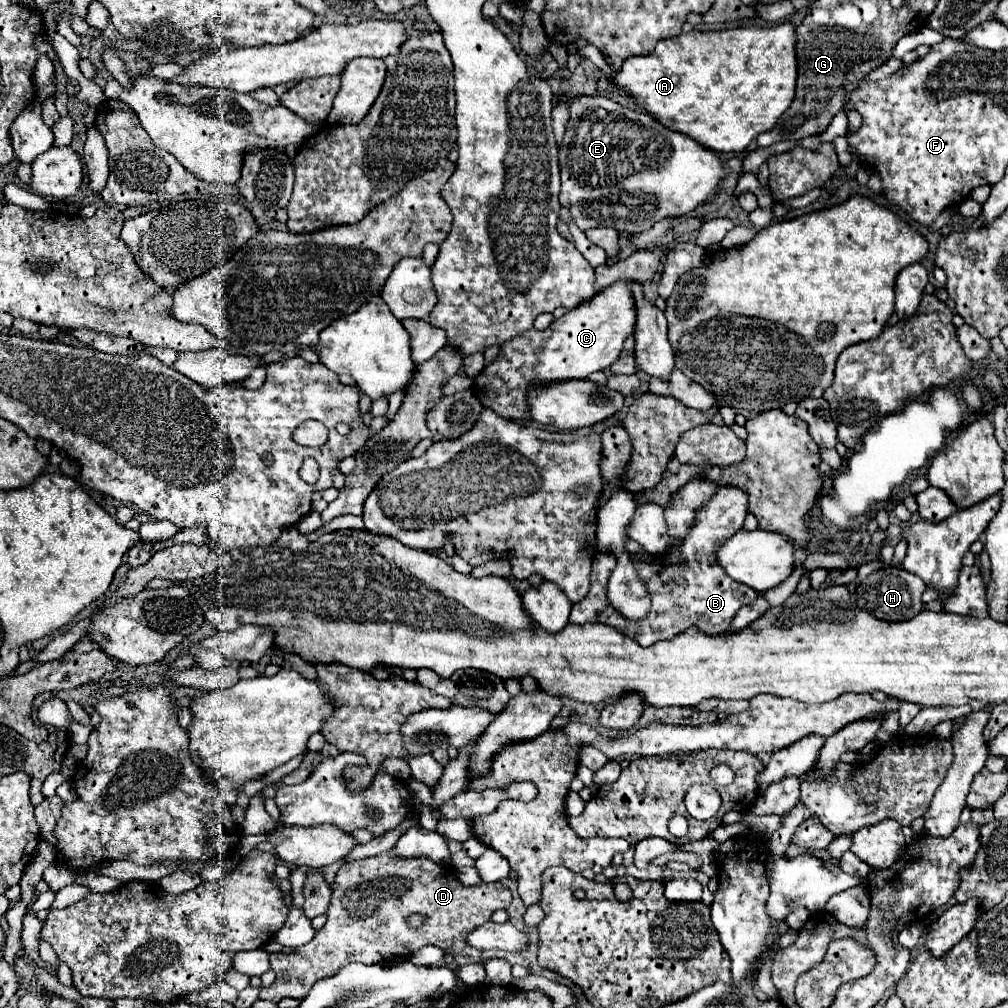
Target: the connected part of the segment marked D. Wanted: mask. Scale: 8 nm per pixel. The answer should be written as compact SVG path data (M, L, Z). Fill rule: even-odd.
M394 851L344 863L336 873L332 891L334 891L332 903L326 913L328 921L316 933L316 937L300 949L270 955L270 967L276 971L276 981L270 987L260 987L260 999L270 999L278 1003L284 997L292 997L302 1001L304 995L308 995L308 991L312 989L312 983L328 975L336 975L336 971L354 961L374 965L374 963L390 963L394 959L410 959L412 953L416 953L424 945L436 945L446 953L460 953L462 949L466 949L468 931L474 931L476 927L484 925L484 921L488 923L494 911L508 909L512 901L510 889L502 883L478 883L466 887L454 877L450 865L438 865L424 857L412 857L412 859L402 855L396 857ZM414 913L422 913L426 917L420 929L412 929L408 925L408 917Z

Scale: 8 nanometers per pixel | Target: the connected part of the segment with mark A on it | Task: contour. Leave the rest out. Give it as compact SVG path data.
M792 23L772 27L738 27L728 31L690 31L662 39L650 55L628 57L616 75L598 79L598 91L626 93L636 107L644 109L670 131L688 135L706 149L720 153L742 153L762 131L770 131L790 107L796 89L796 55Z

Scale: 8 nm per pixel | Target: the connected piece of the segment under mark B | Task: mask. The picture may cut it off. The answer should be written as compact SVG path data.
M720 487L716 495L696 513L696 523L692 525L692 531L688 531L688 539L684 539L684 543L672 545L668 553L658 557L650 555L646 549L632 555L632 557L648 559L648 563L654 563L654 561L664 563L662 571L670 573L670 575L654 575L652 579L656 582L646 583L649 594L652 595L652 609L648 617L642 621L624 619L608 603L606 587L617 560L614 554L598 553L597 555L600 556L592 561L589 592L580 603L572 607L570 623L584 625L584 623L600 622L612 625L624 635L636 639L640 645L654 645L660 639L672 639L692 625L700 627L708 635L728 633L738 609L744 605L750 605L758 597L758 593L724 575L722 567L716 563L716 543L722 543L724 539L728 539L728 535L736 535L736 531L742 529L746 513L748 513L746 493L738 487Z

